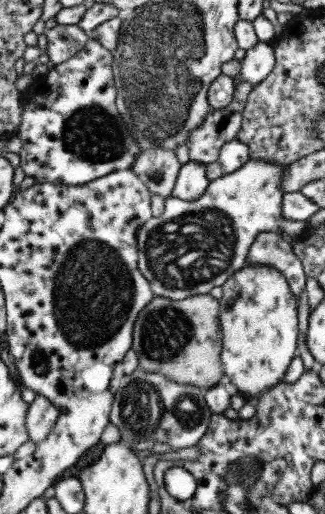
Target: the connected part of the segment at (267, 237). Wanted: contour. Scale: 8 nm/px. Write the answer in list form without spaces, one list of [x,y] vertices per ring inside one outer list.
[[[275,232],[256,234],[246,252],[245,264],[266,265],[278,270],[286,279],[298,308],[298,295],[305,289],[306,275],[300,259],[294,255],[290,243],[284,237]]]

